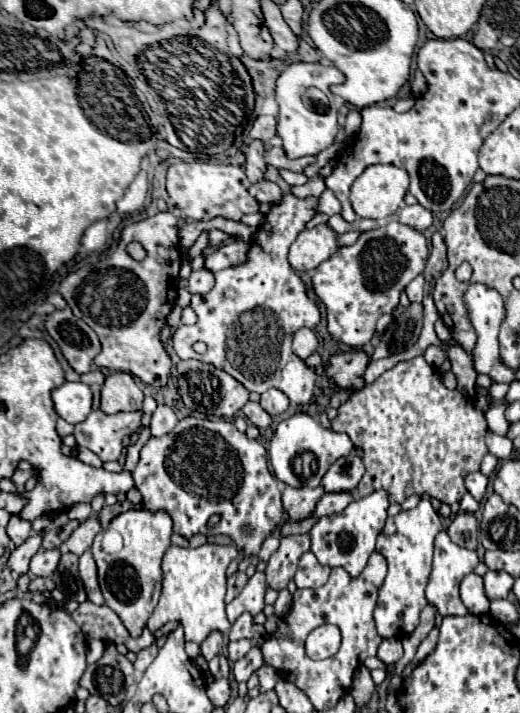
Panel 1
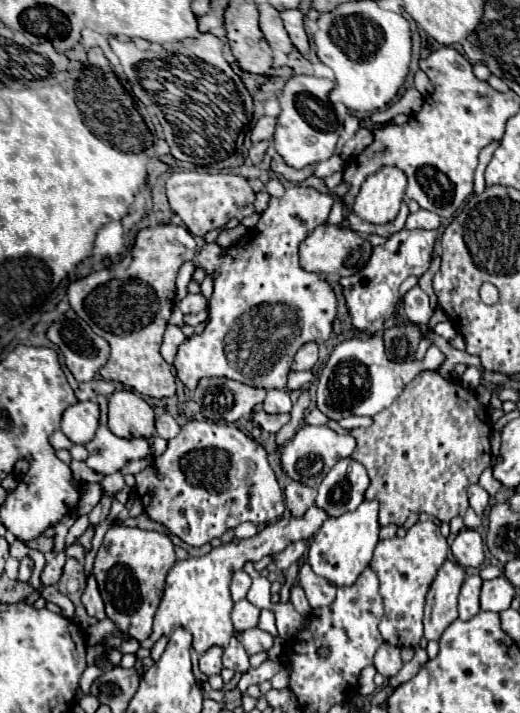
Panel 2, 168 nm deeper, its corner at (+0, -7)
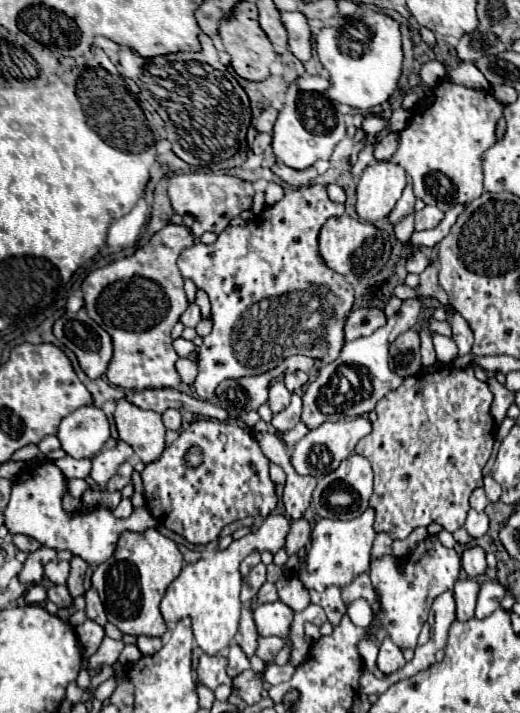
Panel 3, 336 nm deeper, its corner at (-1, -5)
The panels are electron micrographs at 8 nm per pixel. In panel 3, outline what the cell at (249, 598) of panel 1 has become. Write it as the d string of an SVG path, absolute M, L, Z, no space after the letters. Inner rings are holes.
M243 607L241 609L241 625L235 635L235 643L245 651L247 657L253 657L255 649L257 649L257 637L259 637L259 633L257 633L257 627L253 621L253 611L249 607Z

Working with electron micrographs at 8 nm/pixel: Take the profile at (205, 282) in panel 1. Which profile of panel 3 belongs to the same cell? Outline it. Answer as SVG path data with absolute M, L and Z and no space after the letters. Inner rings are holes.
M189 303L189 307L181 315L181 321L185 323L185 327L195 327L201 321L201 309L199 309L199 305L197 303Z

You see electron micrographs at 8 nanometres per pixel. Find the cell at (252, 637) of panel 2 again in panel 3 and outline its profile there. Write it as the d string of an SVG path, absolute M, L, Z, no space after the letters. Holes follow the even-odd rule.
M259 637L259 647L257 647L257 655L263 659L263 661L271 661L279 651L281 647L285 645L281 637Z

